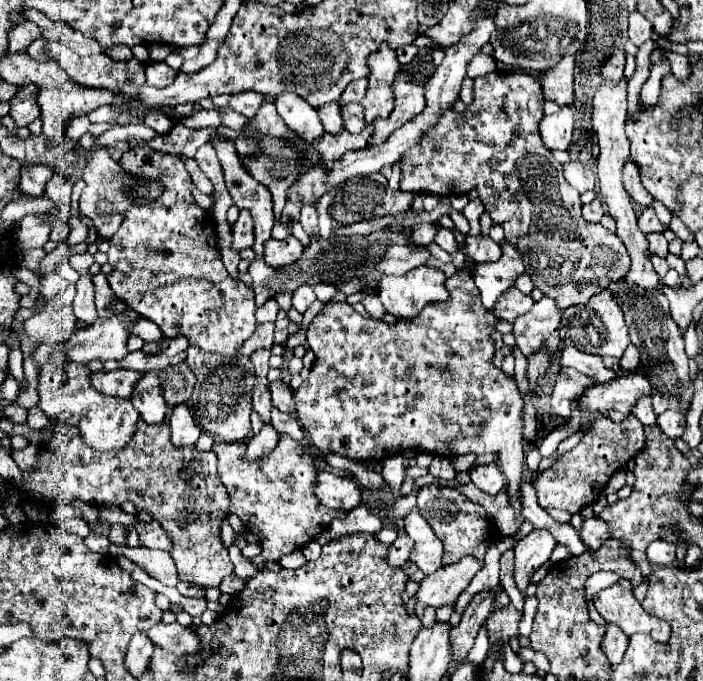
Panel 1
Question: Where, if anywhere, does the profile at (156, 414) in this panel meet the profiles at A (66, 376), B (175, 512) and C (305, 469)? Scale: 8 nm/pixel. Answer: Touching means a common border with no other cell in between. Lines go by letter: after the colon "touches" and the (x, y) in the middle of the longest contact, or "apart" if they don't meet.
A: touches (135, 408)
B: touches (152, 424)
C: apart

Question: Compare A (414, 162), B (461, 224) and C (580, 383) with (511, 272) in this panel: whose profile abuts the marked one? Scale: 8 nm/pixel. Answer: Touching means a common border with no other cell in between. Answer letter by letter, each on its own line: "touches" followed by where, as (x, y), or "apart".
A: touches (518, 251)
B: apart
C: apart

